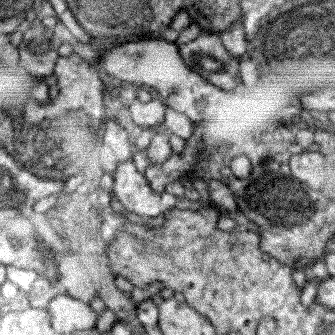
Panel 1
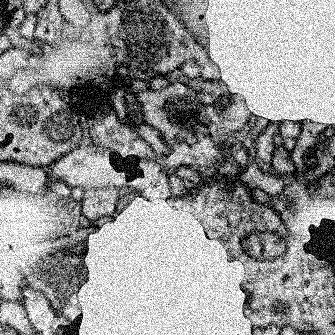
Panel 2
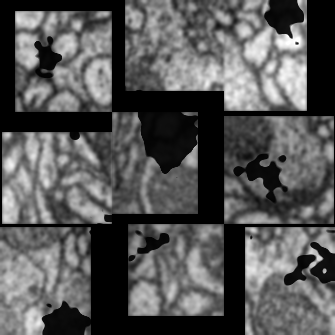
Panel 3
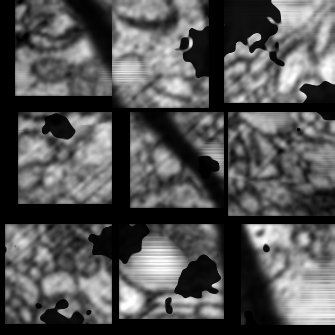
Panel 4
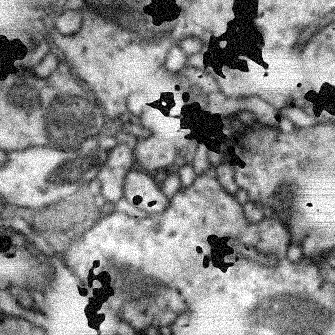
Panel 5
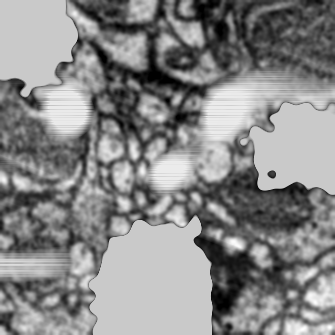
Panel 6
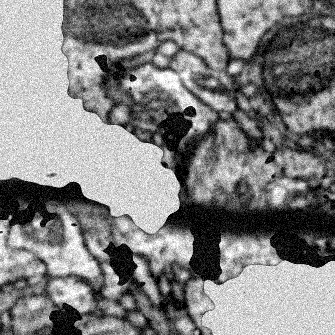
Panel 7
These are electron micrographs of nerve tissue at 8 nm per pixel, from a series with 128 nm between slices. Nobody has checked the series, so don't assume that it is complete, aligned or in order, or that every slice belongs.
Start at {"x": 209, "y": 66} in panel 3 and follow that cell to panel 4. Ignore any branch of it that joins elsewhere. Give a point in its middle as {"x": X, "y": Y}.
{"x": 315, "y": 202}

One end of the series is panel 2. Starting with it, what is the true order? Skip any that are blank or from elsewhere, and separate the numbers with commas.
2, 4, 5, 7, 1, 6, 3

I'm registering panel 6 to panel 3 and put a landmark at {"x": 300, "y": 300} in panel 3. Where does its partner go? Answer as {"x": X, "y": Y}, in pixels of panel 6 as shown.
{"x": 28, "y": 125}

